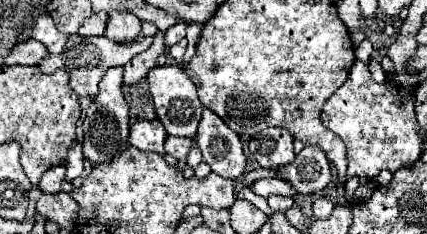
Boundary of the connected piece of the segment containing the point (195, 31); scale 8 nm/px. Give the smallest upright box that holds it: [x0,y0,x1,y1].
[181,23,203,67]

